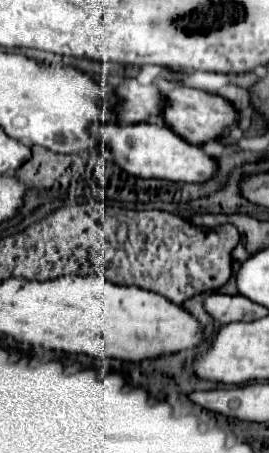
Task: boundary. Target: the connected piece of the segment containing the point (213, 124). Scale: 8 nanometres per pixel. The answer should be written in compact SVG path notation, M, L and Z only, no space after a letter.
M177 86L173 92L167 94L167 106L163 112L163 122L191 144L207 144L207 142L221 138L225 134L225 130L235 126L239 122L239 116L235 112L233 104L221 96L207 94L203 90Z

